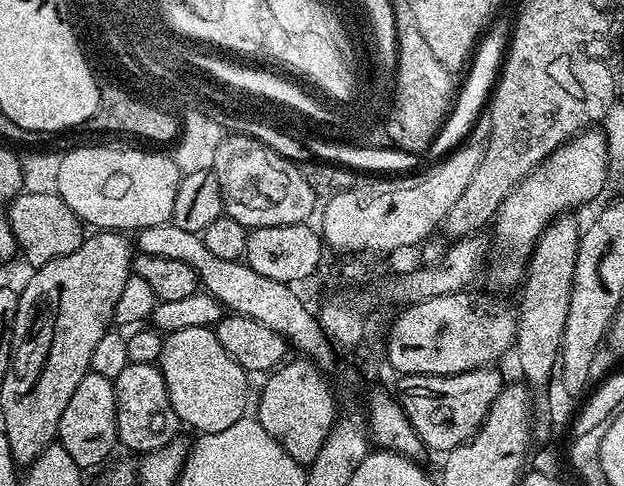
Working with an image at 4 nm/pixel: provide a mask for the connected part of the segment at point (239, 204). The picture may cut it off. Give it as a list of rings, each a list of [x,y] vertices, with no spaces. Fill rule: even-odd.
[[[226,135],[215,150],[211,169],[225,195],[224,215],[259,228],[306,223],[317,197],[303,178],[300,167],[255,137],[231,135],[235,136]]]

